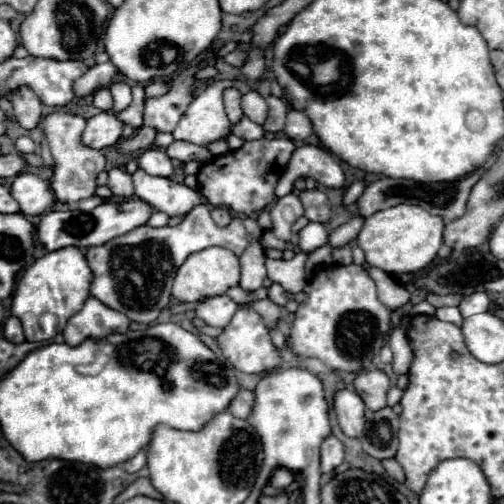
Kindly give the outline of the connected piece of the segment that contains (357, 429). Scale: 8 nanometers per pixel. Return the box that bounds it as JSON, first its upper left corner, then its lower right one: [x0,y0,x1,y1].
[335,390,367,438]

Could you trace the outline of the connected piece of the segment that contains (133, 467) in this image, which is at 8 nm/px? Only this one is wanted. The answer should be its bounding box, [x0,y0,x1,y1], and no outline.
[123,450,147,472]

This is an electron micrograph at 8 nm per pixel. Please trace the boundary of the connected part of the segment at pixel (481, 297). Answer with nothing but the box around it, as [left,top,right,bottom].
[459,292,489,318]

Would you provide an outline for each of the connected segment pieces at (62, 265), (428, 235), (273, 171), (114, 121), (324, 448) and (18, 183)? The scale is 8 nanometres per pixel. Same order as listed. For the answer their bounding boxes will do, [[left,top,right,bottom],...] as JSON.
[[11,246,93,342],[357,204,443,274],[197,138,295,216],[83,112,123,150],[321,436,343,472],[11,172,55,216]]

